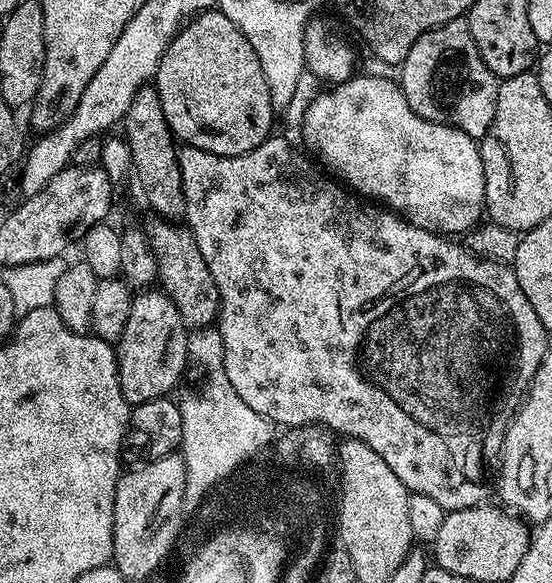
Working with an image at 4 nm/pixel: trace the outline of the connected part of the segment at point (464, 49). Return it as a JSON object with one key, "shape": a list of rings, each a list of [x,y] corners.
{"shape":[[[468,18],[452,19],[444,23],[441,27],[436,27],[427,33],[423,33],[423,37],[419,37],[419,41],[415,41],[415,45],[411,45],[407,57],[399,64],[399,71],[401,71],[401,79],[399,78],[401,92],[405,94],[409,108],[419,117],[423,117],[432,123],[446,123],[448,127],[457,127],[460,131],[467,133],[472,139],[478,141],[487,133],[487,129],[491,129],[491,121],[495,121],[495,101],[497,100],[497,84],[499,80],[495,73],[491,73],[491,69],[487,69],[487,65],[475,45],[475,41],[471,37]]]}

